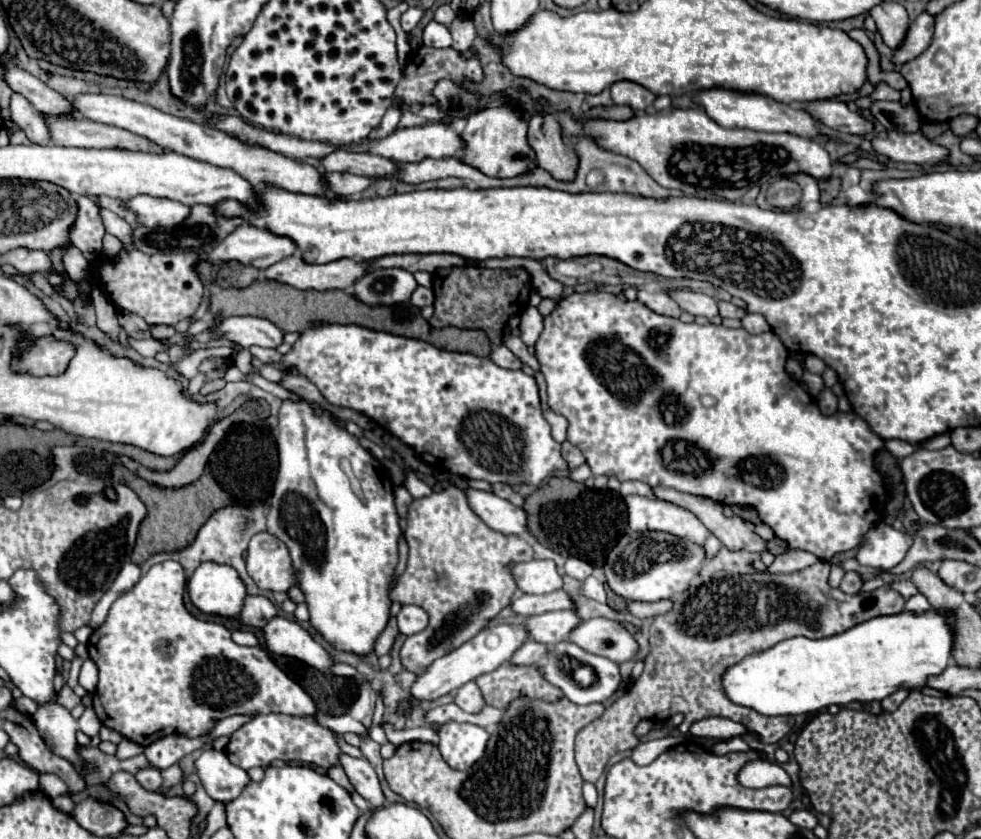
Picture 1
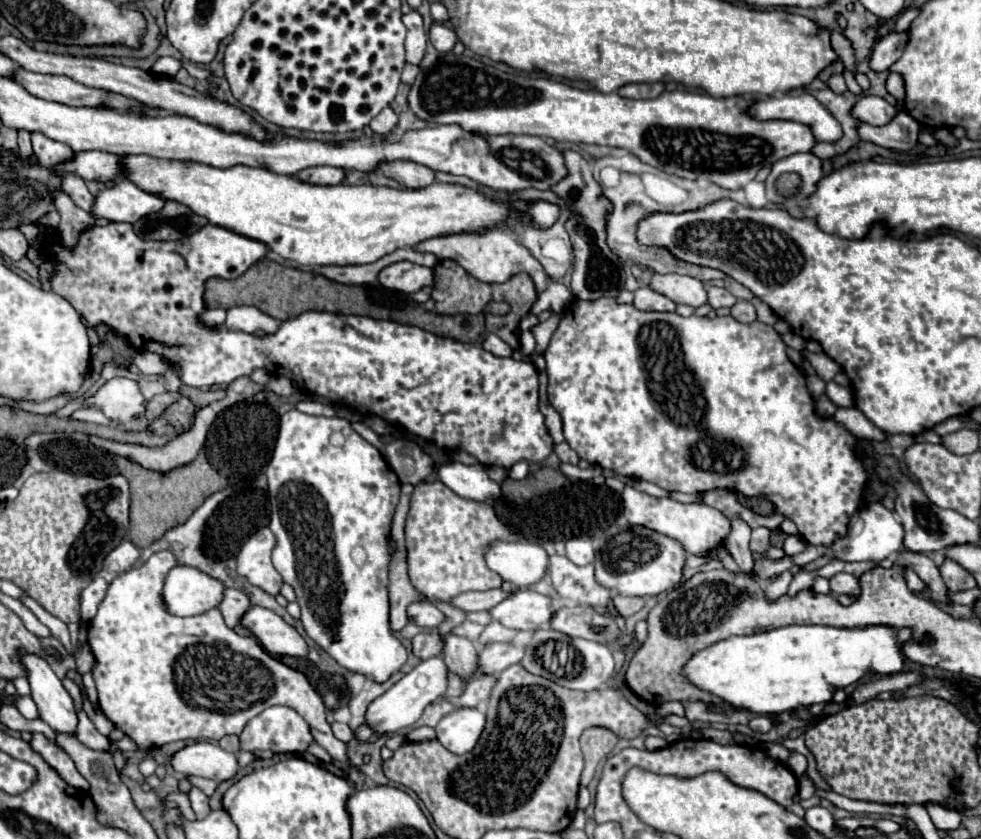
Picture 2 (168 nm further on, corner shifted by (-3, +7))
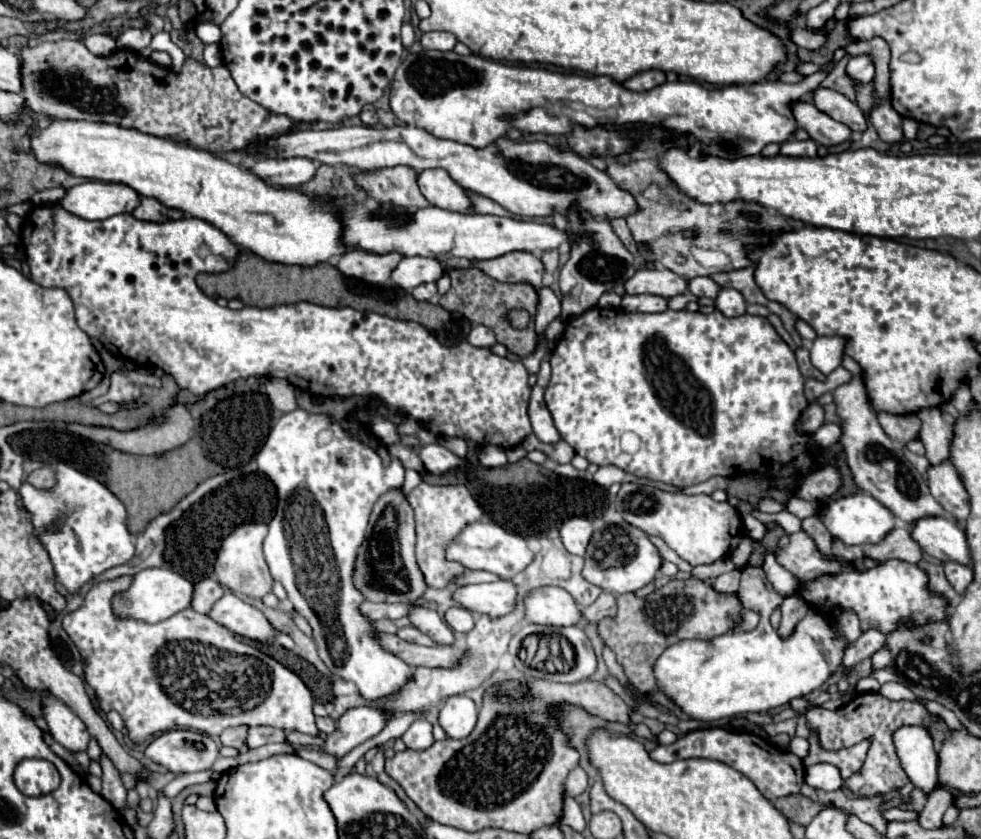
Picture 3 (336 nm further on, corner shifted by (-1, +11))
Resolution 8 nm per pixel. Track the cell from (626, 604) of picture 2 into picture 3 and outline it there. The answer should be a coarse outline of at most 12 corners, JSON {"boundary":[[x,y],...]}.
{"boundary":[[604,592],[584,610],[584,622],[618,612],[616,596]]}

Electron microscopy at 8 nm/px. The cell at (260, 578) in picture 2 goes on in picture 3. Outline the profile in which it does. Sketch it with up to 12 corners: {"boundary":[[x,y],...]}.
{"boundary":[[242,524],[218,550],[226,590],[264,598],[274,580],[262,556],[266,524]]}

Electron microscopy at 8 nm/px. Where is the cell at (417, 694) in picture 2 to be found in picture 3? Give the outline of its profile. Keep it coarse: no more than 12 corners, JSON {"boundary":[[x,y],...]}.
{"boundary":[[352,708],[326,736],[324,750],[344,756],[382,732],[392,712]]}

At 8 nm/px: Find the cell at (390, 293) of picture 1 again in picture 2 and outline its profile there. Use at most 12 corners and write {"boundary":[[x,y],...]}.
{"boundary":[[396,262],[380,272],[384,288],[414,294],[434,284],[434,270]]}

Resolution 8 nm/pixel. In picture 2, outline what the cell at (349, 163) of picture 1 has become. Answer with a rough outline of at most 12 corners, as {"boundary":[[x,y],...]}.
{"boundary":[[390,162],[380,174],[406,188],[426,188],[436,174],[416,162]]}

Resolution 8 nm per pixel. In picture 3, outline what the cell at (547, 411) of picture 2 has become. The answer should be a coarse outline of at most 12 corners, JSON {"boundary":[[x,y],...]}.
{"boundary":[[542,360],[532,388],[528,414],[534,434],[556,444],[560,434],[544,404],[550,364]]}

